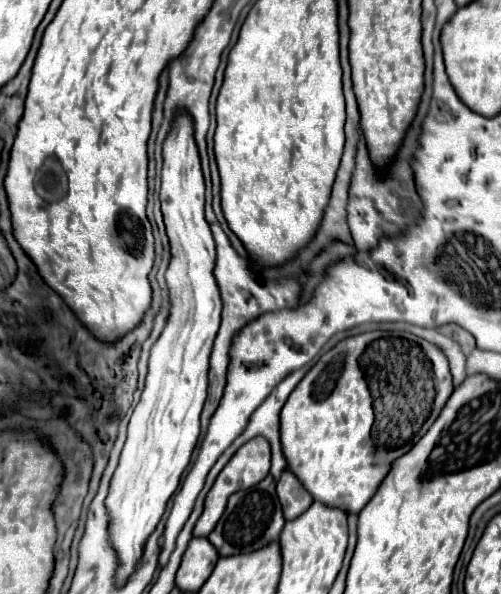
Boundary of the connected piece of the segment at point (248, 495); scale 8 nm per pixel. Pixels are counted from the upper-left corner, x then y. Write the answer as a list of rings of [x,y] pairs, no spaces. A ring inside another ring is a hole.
[[[268,474],[260,484],[252,486],[248,490],[240,490],[230,496],[222,518],[216,524],[216,528],[208,534],[208,540],[216,546],[220,556],[244,554],[244,552],[258,550],[264,544],[278,540],[284,524],[286,524],[286,520],[282,516],[282,508],[280,508],[278,496],[276,496],[276,482]]]

